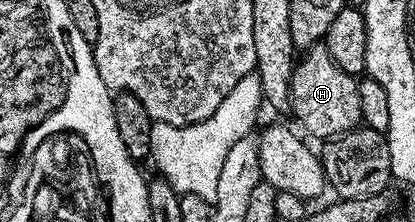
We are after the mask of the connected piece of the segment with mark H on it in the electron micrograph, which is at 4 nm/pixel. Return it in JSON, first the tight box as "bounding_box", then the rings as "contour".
{"bounding_box":[291,43,362,138],"contour":[[[324,43],[315,44],[304,53],[305,56],[296,61],[293,66],[291,78],[291,116],[294,116],[307,131],[320,138],[336,138],[343,132],[351,132],[362,123],[359,110],[359,90],[357,80],[347,73],[342,72],[341,67],[331,58],[331,54],[325,50]]]}

